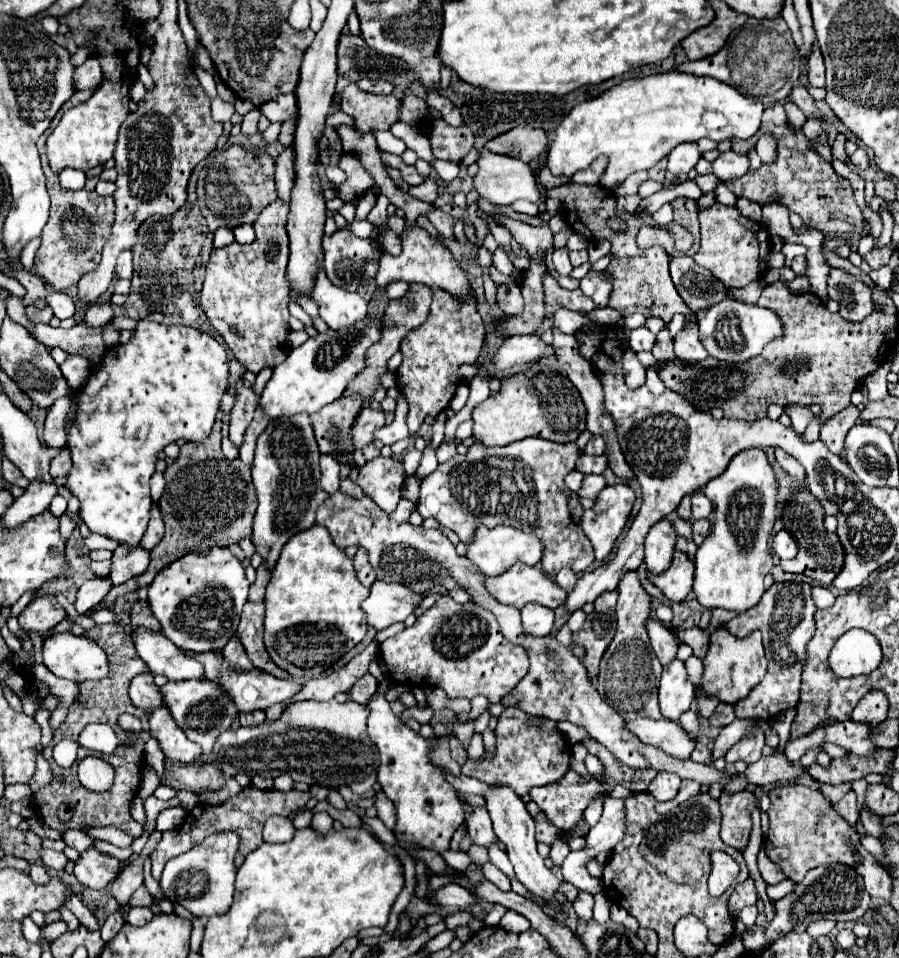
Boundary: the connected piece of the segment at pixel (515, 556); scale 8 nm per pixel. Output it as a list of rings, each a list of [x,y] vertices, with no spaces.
[[[480,526],[480,530],[476,530],[476,538],[472,544],[468,544],[468,558],[486,574],[486,576],[498,576],[504,574],[506,570],[510,570],[516,562],[528,564],[528,566],[536,566],[542,560],[542,552],[544,546],[542,542],[534,536],[534,534],[526,534],[522,530],[510,528],[510,526],[496,526],[492,530]]]

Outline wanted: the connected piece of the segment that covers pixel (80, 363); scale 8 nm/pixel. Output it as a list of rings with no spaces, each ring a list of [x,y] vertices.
[[[70,354],[62,364],[60,364],[60,370],[64,374],[64,378],[68,380],[70,388],[80,388],[88,374],[90,374],[90,362],[84,358],[84,356],[78,356],[78,354]]]

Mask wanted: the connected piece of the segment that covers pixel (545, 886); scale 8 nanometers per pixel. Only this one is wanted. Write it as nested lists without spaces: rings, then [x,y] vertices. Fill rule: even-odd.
[[[490,784],[490,790],[488,794],[484,794],[484,800],[486,800],[486,810],[492,818],[492,824],[494,824],[494,832],[496,836],[506,844],[508,848],[508,858],[514,866],[514,872],[516,872],[516,878],[530,890],[534,892],[538,898],[542,898],[548,906],[552,906],[556,912],[564,912],[564,904],[560,904],[554,894],[558,892],[558,886],[560,886],[560,880],[554,876],[554,872],[550,872],[546,866],[544,866],[544,858],[538,854],[536,850],[536,840],[534,840],[534,818],[528,814],[522,798],[508,786],[508,784]]]

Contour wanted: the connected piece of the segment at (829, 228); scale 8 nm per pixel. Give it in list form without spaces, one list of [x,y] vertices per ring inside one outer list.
[[[774,104],[772,108],[766,108],[766,110],[764,110],[764,126],[760,128],[760,134],[756,134],[756,138],[748,138],[748,142],[736,142],[736,140],[732,140],[734,150],[740,152],[740,154],[748,154],[748,150],[756,146],[756,142],[758,142],[758,138],[760,138],[762,134],[774,134],[774,136],[776,136],[776,140],[778,140],[778,158],[776,158],[776,162],[770,164],[770,166],[768,166],[768,164],[762,164],[760,170],[750,170],[744,178],[724,182],[730,192],[734,192],[736,196],[744,196],[744,198],[748,198],[748,200],[752,200],[752,202],[758,202],[760,206],[764,206],[764,204],[768,204],[768,202],[780,202],[780,204],[786,206],[790,212],[796,212],[796,214],[804,220],[806,226],[816,228],[816,230],[824,232],[826,236],[842,236],[842,234],[850,234],[850,232],[854,232],[854,230],[858,230],[858,228],[860,228],[860,230],[864,228],[864,218],[862,218],[862,214],[860,214],[860,208],[858,208],[856,202],[854,202],[850,182],[844,180],[844,178],[840,178],[840,176],[834,172],[834,168],[832,168],[826,160],[820,158],[820,154],[818,154],[818,152],[814,150],[814,146],[806,140],[806,136],[802,134],[802,130],[794,132],[794,130],[788,128],[788,124],[786,124],[786,112],[784,112],[784,108],[782,108],[780,104]]]

